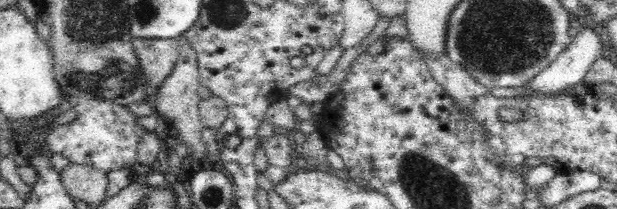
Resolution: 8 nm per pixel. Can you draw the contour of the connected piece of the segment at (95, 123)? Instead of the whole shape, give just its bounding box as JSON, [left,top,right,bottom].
[45,95,149,174]

